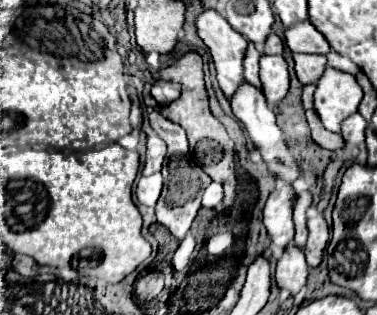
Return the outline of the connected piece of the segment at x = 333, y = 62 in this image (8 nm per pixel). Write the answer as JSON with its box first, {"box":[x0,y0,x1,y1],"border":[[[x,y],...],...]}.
{"box":[328,50,360,74],"border":[[[334,50],[328,54],[328,66],[334,66],[334,68],[338,68],[342,72],[350,72],[350,74],[358,74],[360,72],[358,64],[354,64],[350,58],[346,58],[346,56],[342,56],[342,54],[334,52]]]}

